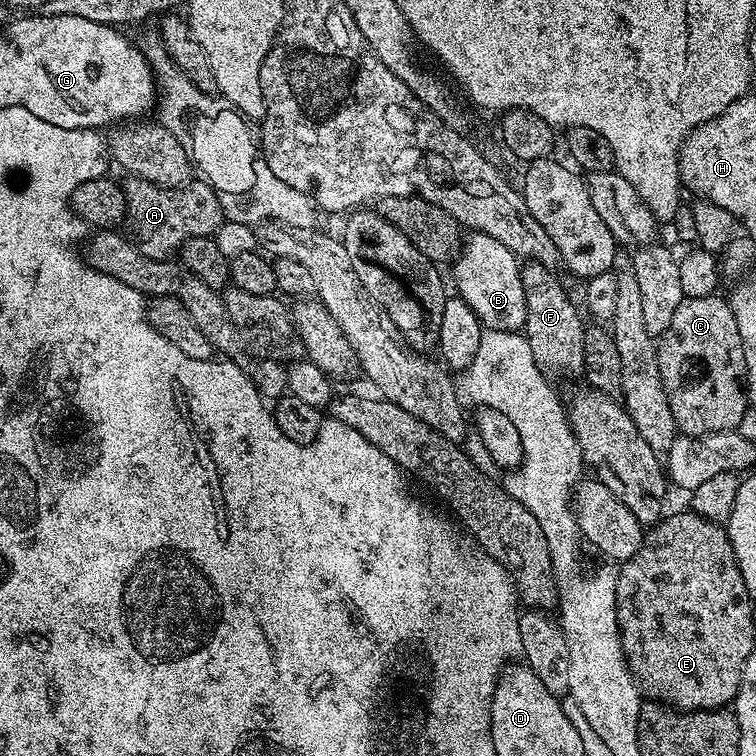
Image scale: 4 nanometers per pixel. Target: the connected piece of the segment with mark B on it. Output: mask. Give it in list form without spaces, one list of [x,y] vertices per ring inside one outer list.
[[[473,231],[469,236],[471,236],[469,240],[467,237],[463,241],[454,260],[454,265],[456,264],[455,295],[469,304],[485,329],[520,332],[526,322],[526,294],[522,290],[522,278],[520,277],[521,261],[513,252],[506,250],[506,246],[498,242],[498,238],[490,238],[490,234]]]

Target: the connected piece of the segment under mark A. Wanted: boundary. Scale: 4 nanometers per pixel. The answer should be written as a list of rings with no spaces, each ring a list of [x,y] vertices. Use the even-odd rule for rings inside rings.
[[[128,178],[122,187],[126,198],[124,224],[137,250],[155,260],[175,257],[187,240],[215,237],[226,217],[218,202],[217,191],[207,182],[189,183],[179,188],[162,188],[145,180]]]

